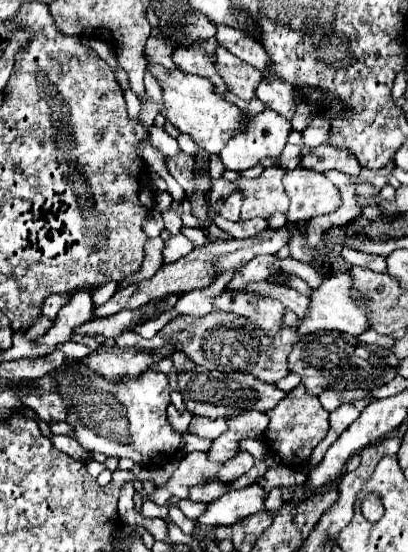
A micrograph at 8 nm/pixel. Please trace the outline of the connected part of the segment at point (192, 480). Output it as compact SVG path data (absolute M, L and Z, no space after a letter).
M193 451L189 455L185 455L179 461L179 467L175 469L175 473L167 479L167 483L163 483L161 487L155 487L155 491L151 495L147 495L147 499L151 499L157 505L165 505L169 499L177 497L177 499L187 499L187 493L193 485L203 483L205 477L215 475L219 471L219 463L213 463L207 459L205 453Z

